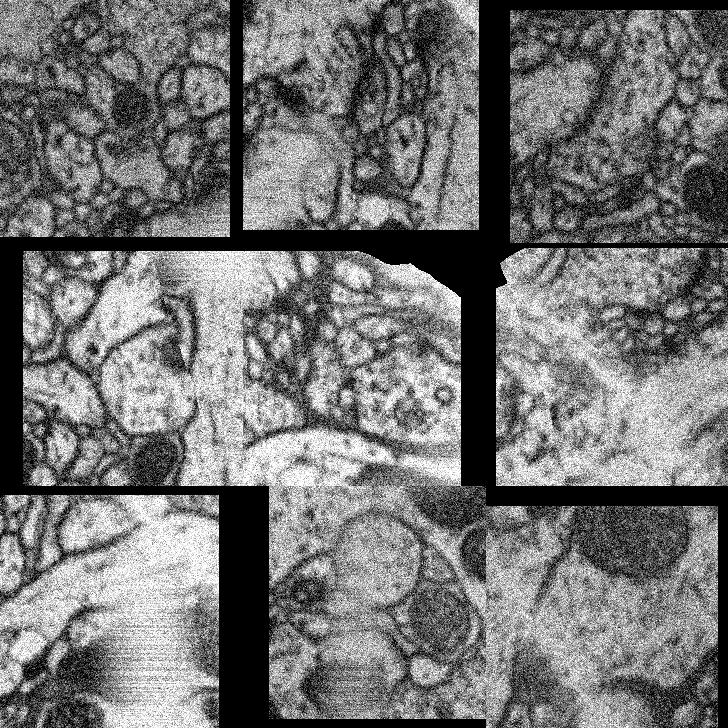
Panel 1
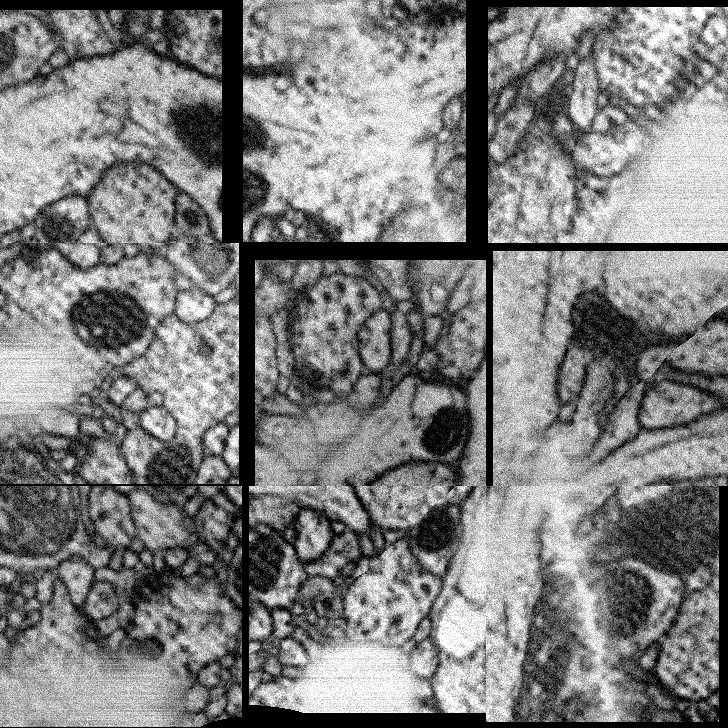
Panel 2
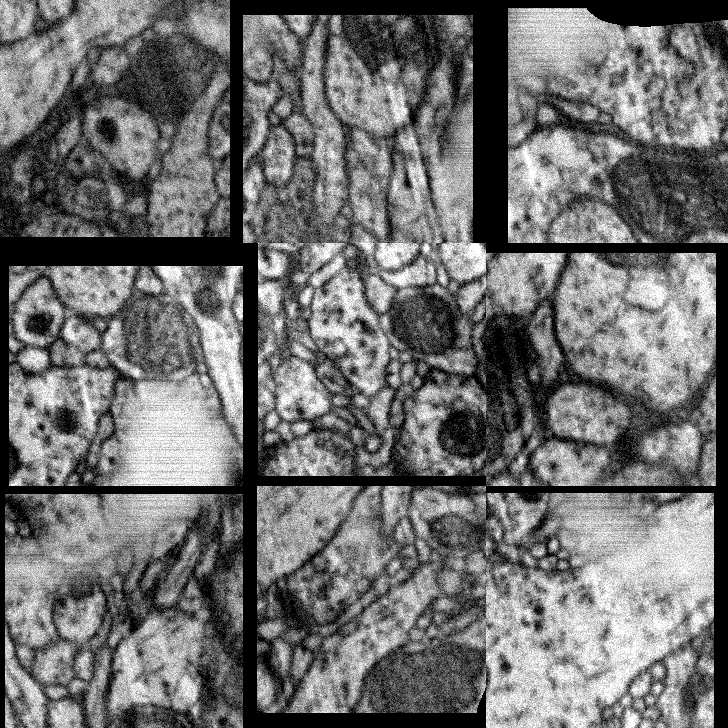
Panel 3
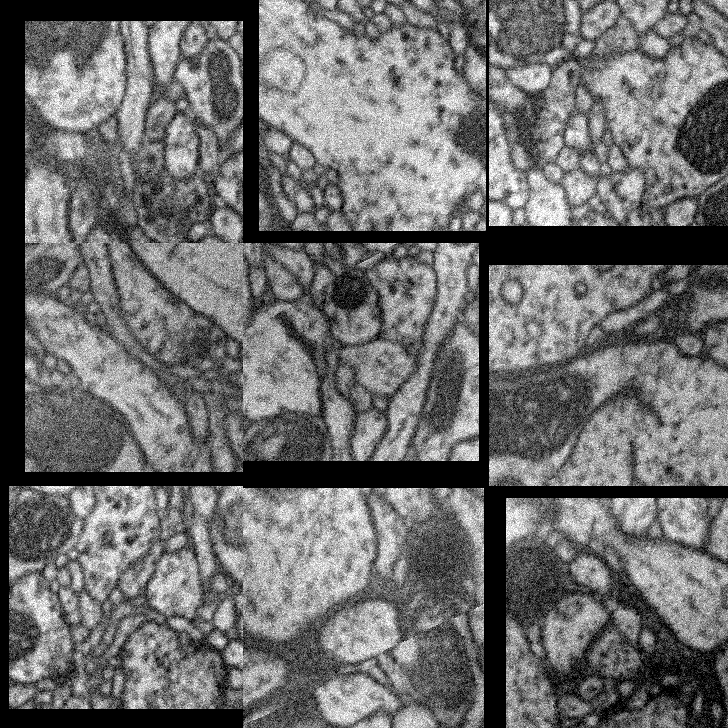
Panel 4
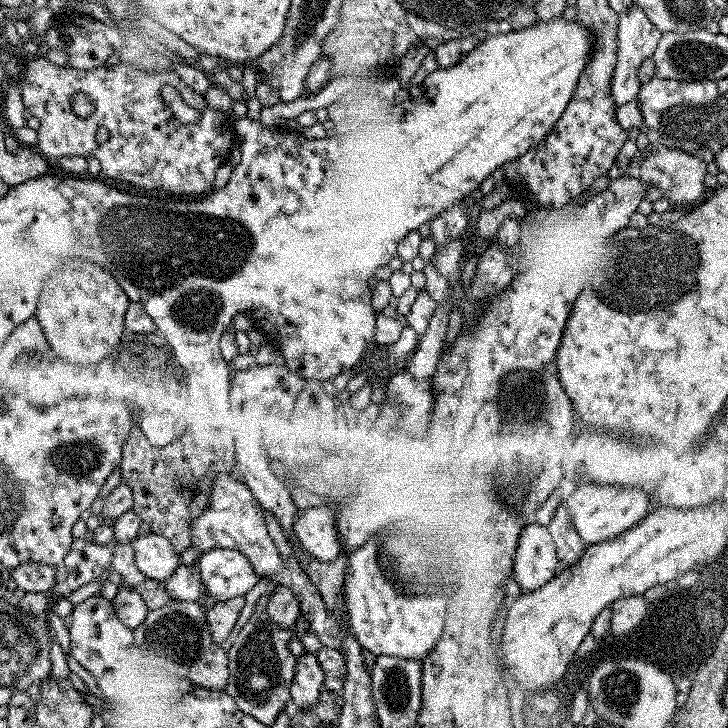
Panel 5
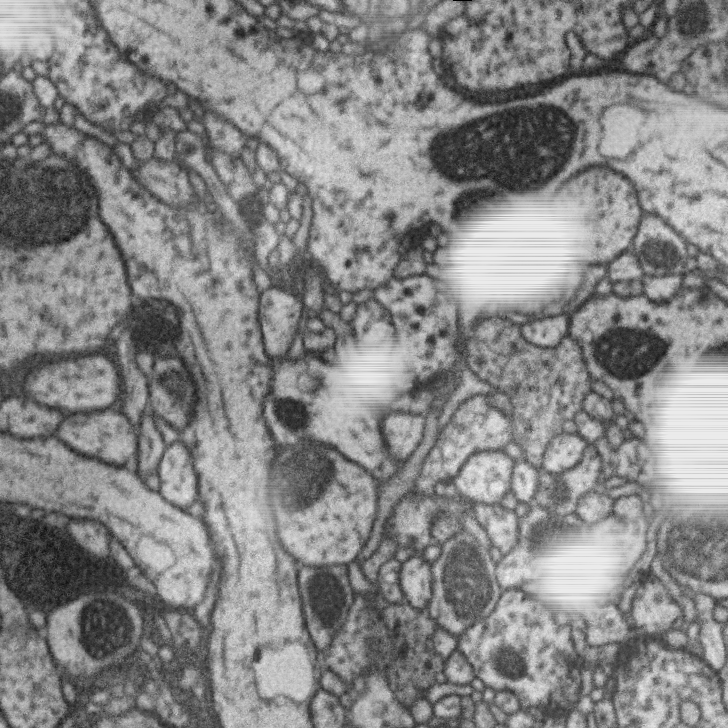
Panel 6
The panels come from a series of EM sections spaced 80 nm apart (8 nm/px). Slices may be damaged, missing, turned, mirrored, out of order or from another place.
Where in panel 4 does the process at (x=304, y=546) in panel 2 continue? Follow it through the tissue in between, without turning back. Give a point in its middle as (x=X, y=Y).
(x=181, y=146)

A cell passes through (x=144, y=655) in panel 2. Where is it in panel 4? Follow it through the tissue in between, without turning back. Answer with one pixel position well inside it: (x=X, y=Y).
(x=19, y=630)

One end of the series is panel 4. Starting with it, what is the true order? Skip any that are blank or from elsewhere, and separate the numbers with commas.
4, 3, 5, 6, 1, 2

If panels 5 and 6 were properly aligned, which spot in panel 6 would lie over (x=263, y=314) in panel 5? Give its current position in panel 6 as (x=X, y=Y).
(x=417, y=224)

